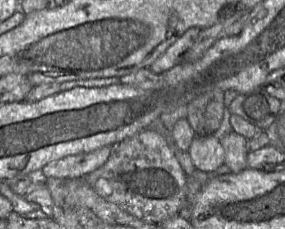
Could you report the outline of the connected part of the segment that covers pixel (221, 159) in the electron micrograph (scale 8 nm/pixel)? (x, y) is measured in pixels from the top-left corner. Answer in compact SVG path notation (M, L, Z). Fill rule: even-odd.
M215 135L196 136L188 153L196 169L210 172L225 164L225 149Z

